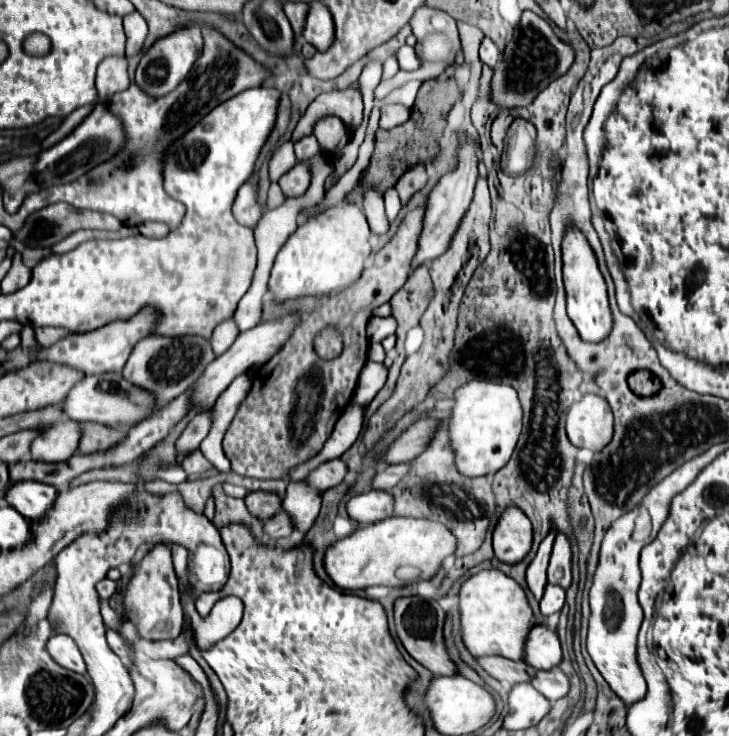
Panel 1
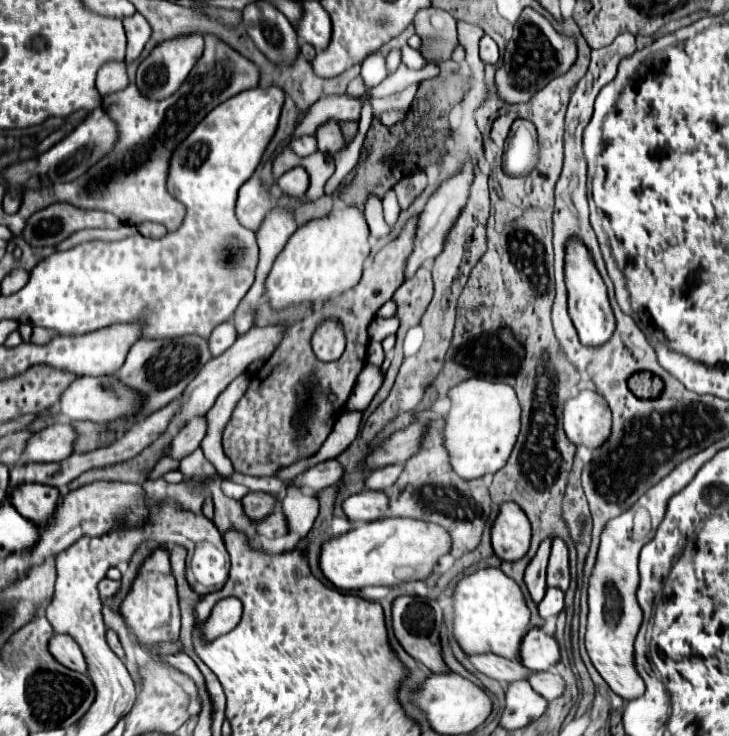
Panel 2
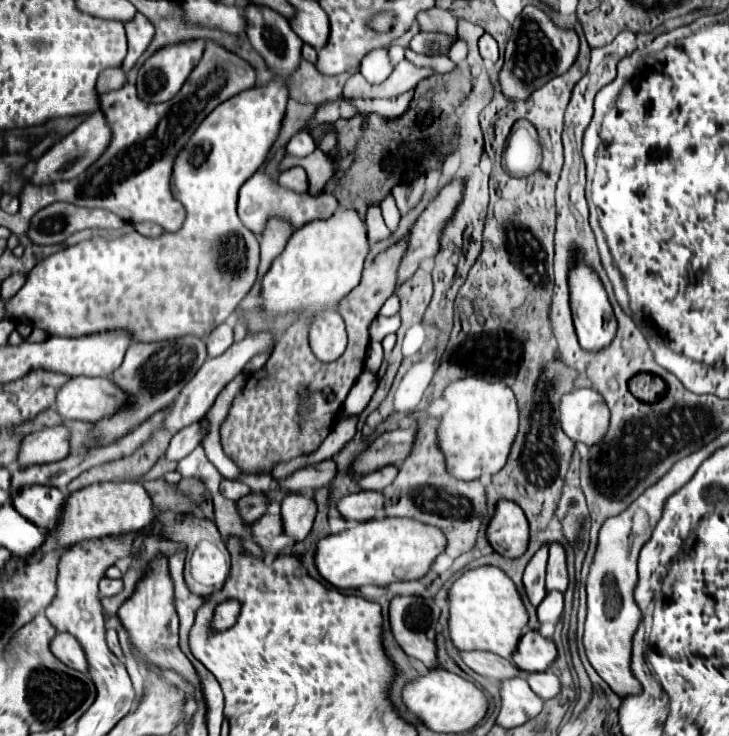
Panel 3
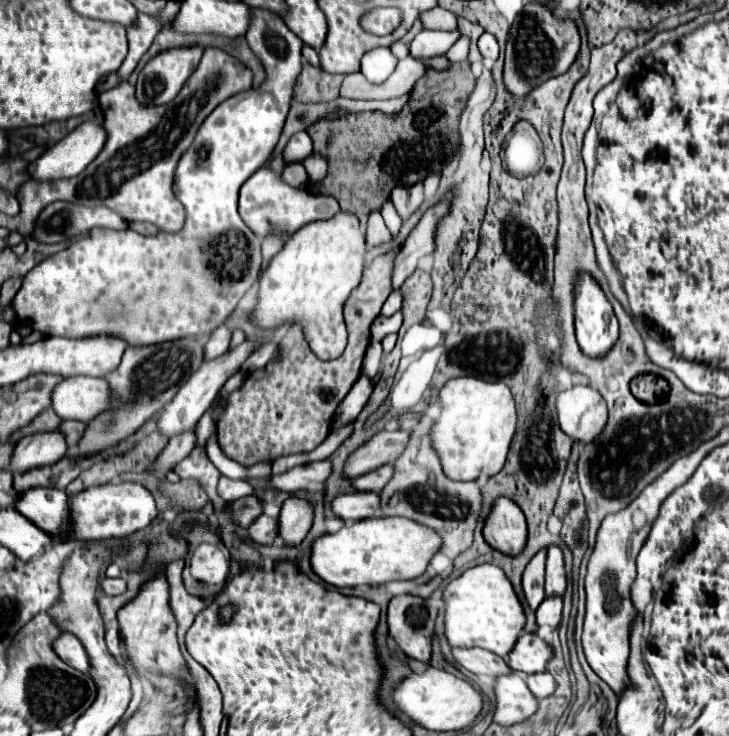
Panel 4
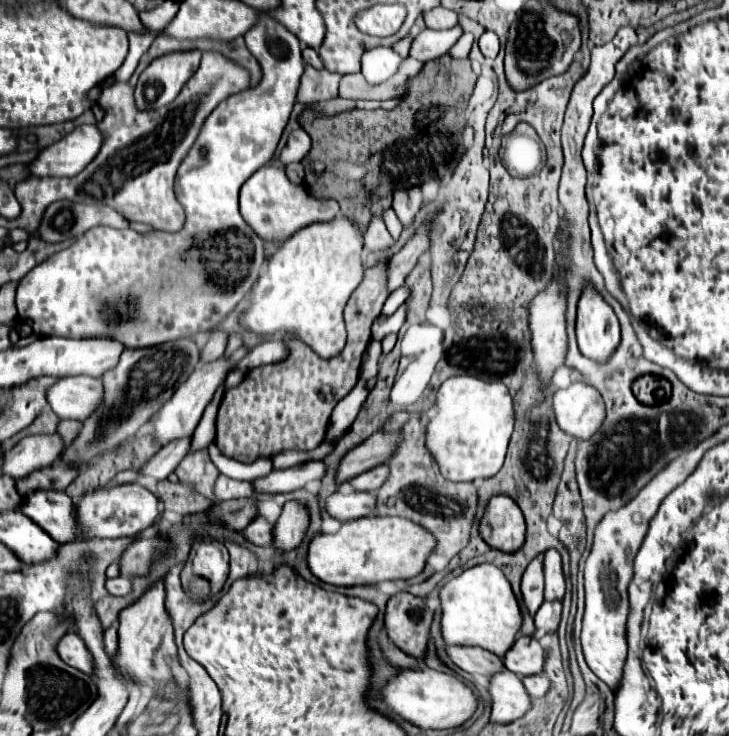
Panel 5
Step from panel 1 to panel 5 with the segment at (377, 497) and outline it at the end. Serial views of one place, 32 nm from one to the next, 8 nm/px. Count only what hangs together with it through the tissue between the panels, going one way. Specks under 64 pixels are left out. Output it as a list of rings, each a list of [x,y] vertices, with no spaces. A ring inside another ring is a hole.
[[[334,492],[324,508],[326,512],[340,520],[340,522],[350,522],[354,518],[364,518],[364,516],[374,516],[374,496],[368,492],[350,492],[350,494],[342,494],[342,492]]]

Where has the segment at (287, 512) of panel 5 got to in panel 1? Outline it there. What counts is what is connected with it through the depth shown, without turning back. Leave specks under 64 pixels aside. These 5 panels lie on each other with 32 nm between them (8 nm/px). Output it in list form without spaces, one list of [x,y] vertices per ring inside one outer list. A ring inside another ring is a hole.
[[[290,482],[282,508],[288,512],[294,530],[306,534],[320,512],[320,494],[304,482]]]

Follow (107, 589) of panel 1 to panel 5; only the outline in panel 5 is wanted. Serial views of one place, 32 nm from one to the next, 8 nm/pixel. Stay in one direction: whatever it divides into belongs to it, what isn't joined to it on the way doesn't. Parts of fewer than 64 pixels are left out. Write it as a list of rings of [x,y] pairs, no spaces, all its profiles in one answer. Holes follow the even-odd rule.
[[[118,576],[118,578],[106,580],[106,588],[108,588],[108,592],[110,592],[112,596],[126,596],[126,594],[132,592],[132,582],[130,582],[128,578]]]

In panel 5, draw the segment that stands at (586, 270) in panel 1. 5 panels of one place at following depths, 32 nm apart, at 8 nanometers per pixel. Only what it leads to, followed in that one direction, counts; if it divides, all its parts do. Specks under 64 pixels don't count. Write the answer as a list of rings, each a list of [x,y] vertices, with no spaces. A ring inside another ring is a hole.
[[[590,286],[578,302],[576,336],[582,356],[594,362],[608,362],[620,344],[620,324],[614,310]]]

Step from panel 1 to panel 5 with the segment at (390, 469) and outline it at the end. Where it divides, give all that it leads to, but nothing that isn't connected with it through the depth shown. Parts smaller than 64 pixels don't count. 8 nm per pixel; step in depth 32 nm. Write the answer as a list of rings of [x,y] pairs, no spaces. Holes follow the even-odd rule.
[[[380,464],[368,472],[362,472],[360,476],[354,476],[352,480],[348,480],[348,484],[354,488],[354,490],[362,490],[362,492],[376,492],[382,482],[386,480],[388,476],[388,466],[386,464]]]

